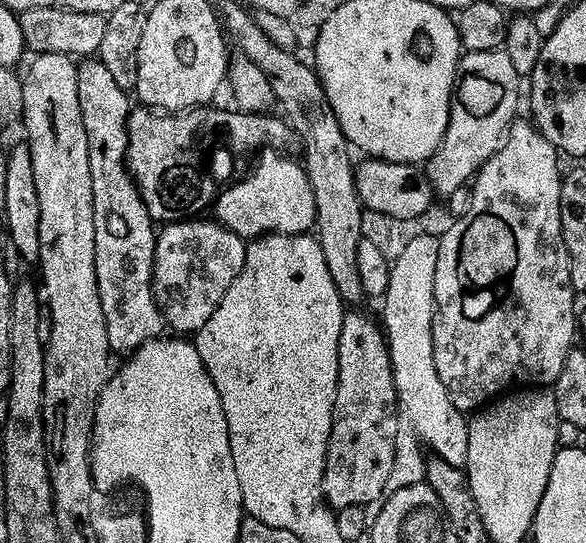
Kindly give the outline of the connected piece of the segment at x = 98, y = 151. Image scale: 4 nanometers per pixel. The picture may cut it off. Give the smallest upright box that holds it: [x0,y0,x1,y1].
[78,61,164,353]

